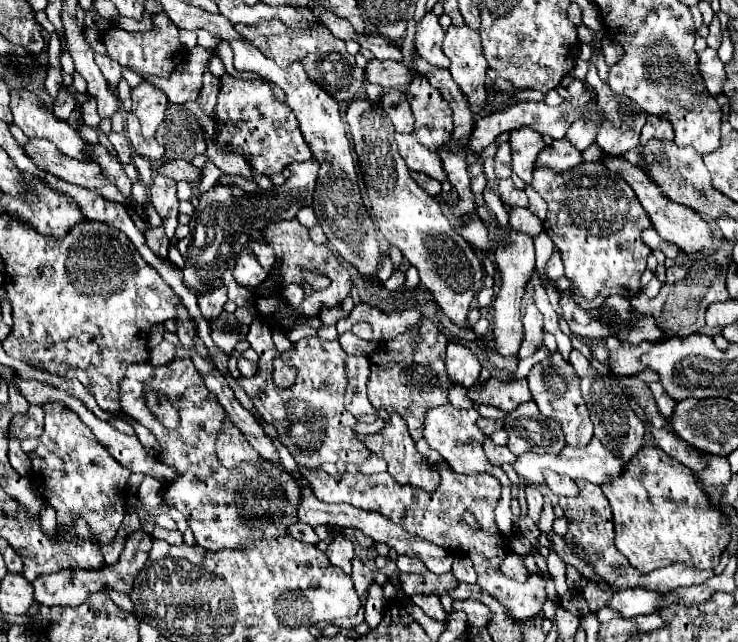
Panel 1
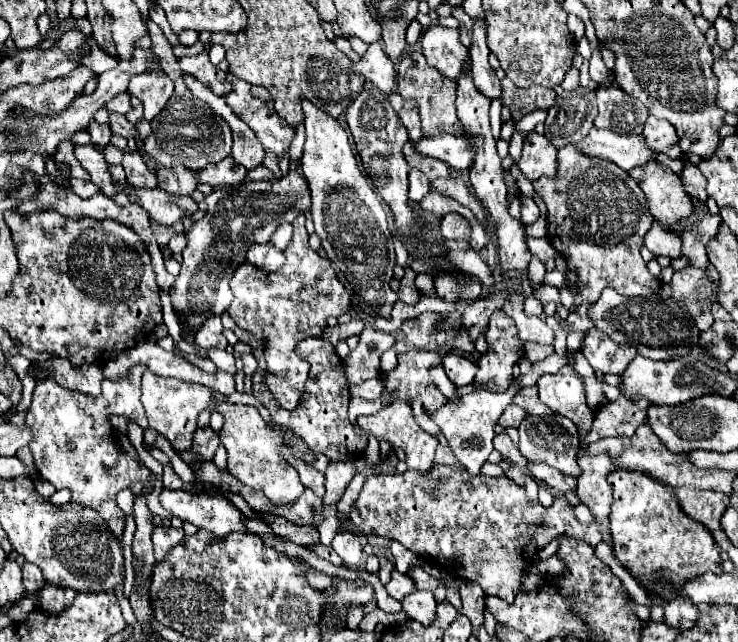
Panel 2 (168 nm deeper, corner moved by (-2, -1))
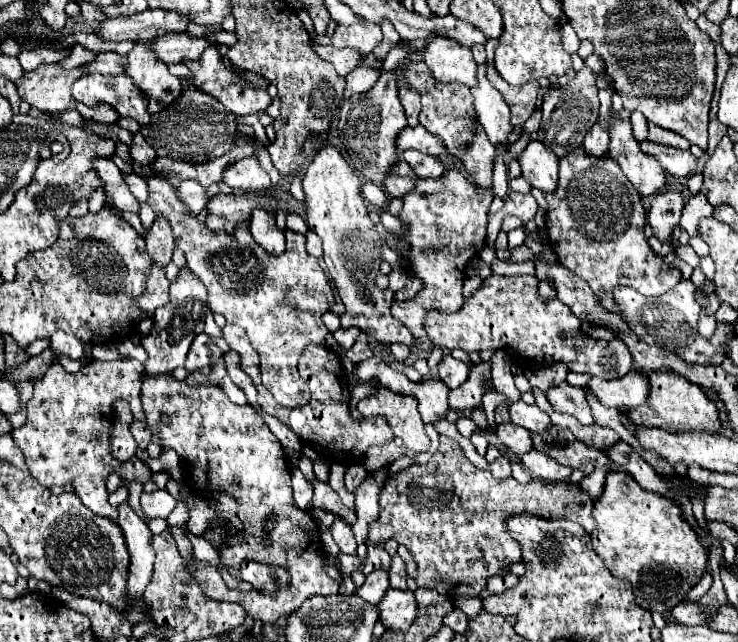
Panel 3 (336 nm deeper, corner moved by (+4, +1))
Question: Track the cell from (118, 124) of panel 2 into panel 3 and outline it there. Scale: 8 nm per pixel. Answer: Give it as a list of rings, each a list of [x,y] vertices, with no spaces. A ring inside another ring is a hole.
[[[134,134],[134,144],[130,148],[130,154],[138,164],[144,164],[144,166],[150,166],[158,158],[154,148],[144,140],[142,134]]]

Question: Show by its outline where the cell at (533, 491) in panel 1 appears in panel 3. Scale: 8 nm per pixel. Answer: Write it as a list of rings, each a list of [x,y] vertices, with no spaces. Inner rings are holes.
[[[498,456],[494,462],[488,464],[488,468],[490,468],[490,472],[492,472],[496,478],[510,478],[510,476],[512,476],[510,462],[508,462],[508,458],[504,458],[504,456]]]

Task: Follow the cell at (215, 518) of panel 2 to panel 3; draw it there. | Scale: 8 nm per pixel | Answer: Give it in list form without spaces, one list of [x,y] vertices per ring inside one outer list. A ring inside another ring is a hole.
[[[158,489],[150,494],[142,492],[140,506],[146,518],[168,518],[168,514],[176,508],[176,500],[166,489]]]

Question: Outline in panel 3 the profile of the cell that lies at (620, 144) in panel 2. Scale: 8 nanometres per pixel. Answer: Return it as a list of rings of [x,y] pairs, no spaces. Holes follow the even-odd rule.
[[[640,142],[642,152],[654,156],[662,168],[678,178],[688,178],[696,172],[698,160],[692,156],[690,150],[678,150],[678,148],[668,148],[662,144],[654,144],[654,142]]]

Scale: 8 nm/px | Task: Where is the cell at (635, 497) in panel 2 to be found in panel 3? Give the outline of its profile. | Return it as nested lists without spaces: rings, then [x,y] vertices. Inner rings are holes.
[[[622,470],[608,472],[604,490],[602,490],[600,498],[594,502],[592,516],[596,520],[596,530],[590,534],[592,548],[604,560],[606,568],[614,576],[626,578],[632,584],[636,602],[646,610],[660,612],[660,614],[670,612],[674,606],[684,602],[688,590],[706,572],[708,552],[700,546],[700,540],[698,540],[696,532],[692,530],[692,526],[680,518],[678,504],[666,496],[646,492],[628,472],[622,472]]]

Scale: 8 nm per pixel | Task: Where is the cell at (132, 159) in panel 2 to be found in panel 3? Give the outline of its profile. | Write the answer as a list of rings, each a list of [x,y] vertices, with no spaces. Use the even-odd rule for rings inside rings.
[[[150,176],[150,178],[146,178],[146,184],[148,184],[148,192],[150,192],[148,204],[152,206],[152,210],[156,214],[158,212],[166,214],[166,218],[172,224],[176,246],[182,248],[188,258],[188,270],[192,270],[192,274],[196,278],[200,278],[200,282],[208,288],[210,310],[214,314],[222,314],[228,324],[238,324],[240,328],[244,328],[250,338],[250,344],[258,350],[262,384],[272,392],[276,402],[282,406],[296,408],[296,406],[306,404],[310,400],[310,390],[308,390],[308,384],[300,378],[296,364],[306,346],[310,346],[310,344],[324,346],[330,330],[324,326],[322,314],[328,310],[330,302],[334,302],[334,292],[328,282],[328,276],[324,274],[320,262],[306,252],[306,238],[302,234],[285,229],[286,251],[282,256],[272,256],[272,254],[264,252],[256,242],[244,244],[244,240],[250,238],[246,224],[240,224],[240,232],[236,232],[232,236],[228,236],[228,234],[216,236],[216,232],[206,228],[206,224],[198,222],[198,218],[192,216],[188,212],[188,208],[184,208],[184,202],[180,200],[180,196],[176,196],[176,190],[170,184],[166,184],[166,180],[162,180],[158,176]]]

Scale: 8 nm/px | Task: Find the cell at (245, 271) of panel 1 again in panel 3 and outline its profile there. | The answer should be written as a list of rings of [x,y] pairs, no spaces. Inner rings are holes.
[[[256,208],[250,220],[250,232],[254,240],[272,256],[280,256],[286,246],[284,230],[276,226],[276,212],[268,212],[268,208]]]

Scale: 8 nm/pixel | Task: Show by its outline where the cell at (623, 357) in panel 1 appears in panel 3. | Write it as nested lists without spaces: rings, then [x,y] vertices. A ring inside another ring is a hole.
[[[490,276],[482,286],[466,298],[458,312],[428,312],[424,330],[430,342],[438,348],[462,348],[464,352],[480,350],[512,350],[520,360],[552,366],[562,362],[570,372],[616,380],[632,370],[632,354],[622,340],[592,340],[580,326],[580,320],[558,298],[538,302],[536,276]],[[598,346],[598,354],[596,354]]]

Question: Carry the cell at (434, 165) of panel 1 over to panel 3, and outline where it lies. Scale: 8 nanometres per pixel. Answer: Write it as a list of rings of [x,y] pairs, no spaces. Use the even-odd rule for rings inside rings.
[[[416,150],[402,152],[406,162],[414,168],[418,176],[442,176],[438,180],[418,180],[414,190],[402,196],[404,208],[398,214],[402,230],[392,234],[406,242],[406,270],[422,280],[422,290],[412,300],[399,302],[391,307],[394,318],[402,320],[406,328],[416,336],[416,350],[428,352],[430,340],[424,332],[424,316],[428,310],[456,312],[464,304],[462,286],[466,280],[468,262],[484,248],[486,242],[486,222],[488,206],[494,198],[492,190],[476,186],[470,178],[458,170],[446,170],[440,158],[426,156]]]

